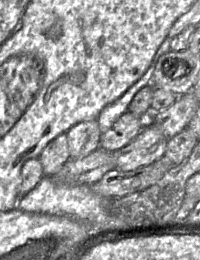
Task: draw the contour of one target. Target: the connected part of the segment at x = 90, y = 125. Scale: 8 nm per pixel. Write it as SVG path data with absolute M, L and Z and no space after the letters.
M97 119L77 123L66 134L70 159L86 157L99 148L101 131Z

